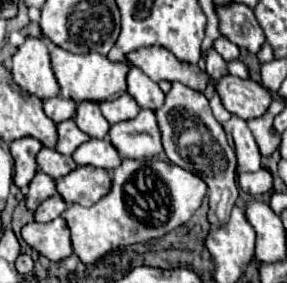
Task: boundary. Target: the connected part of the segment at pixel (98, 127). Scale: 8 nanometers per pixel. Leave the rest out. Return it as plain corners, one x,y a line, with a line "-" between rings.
82,101
76,109
76,125
90,137
104,139
110,131
110,123
100,113
98,103
94,101

